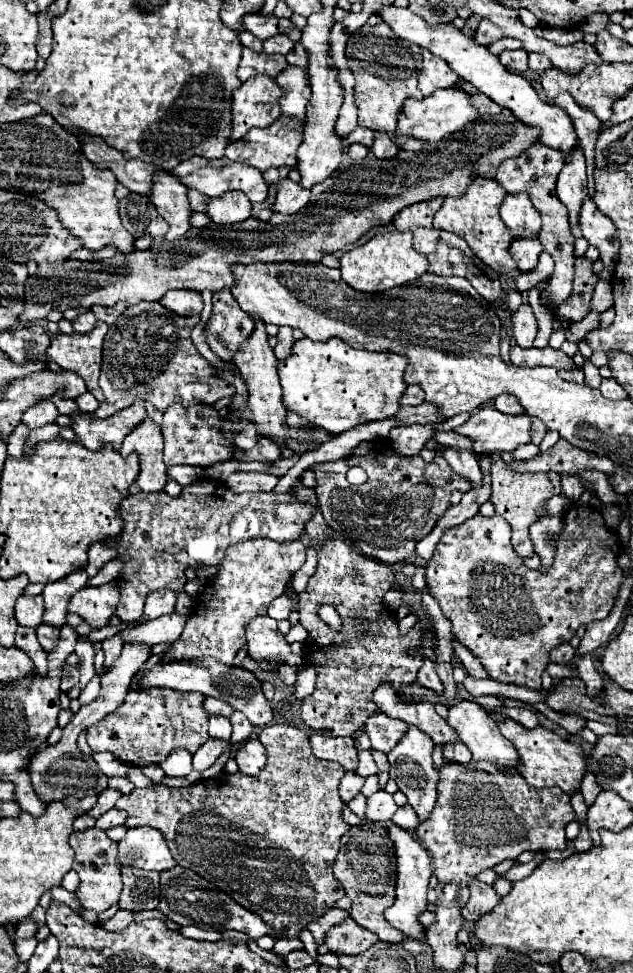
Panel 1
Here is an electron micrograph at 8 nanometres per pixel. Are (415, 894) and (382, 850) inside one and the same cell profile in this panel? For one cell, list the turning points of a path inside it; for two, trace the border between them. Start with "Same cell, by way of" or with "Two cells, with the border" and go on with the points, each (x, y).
Two cells, with the border (384, 824), (388, 837), (391, 837), (396, 856), (395, 901), (384, 913), (386, 921), (392, 926)

